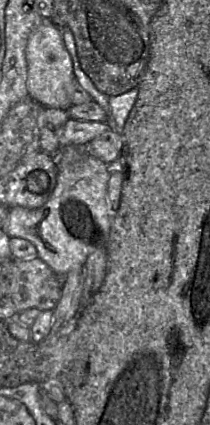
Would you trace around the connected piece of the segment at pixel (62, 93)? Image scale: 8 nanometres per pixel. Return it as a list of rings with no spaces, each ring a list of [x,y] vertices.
[[[44,20],[31,34],[26,48],[28,68],[27,90],[29,97],[44,107],[67,109],[73,105],[70,100],[71,84],[75,79],[71,56],[66,49],[62,30],[51,20]]]

